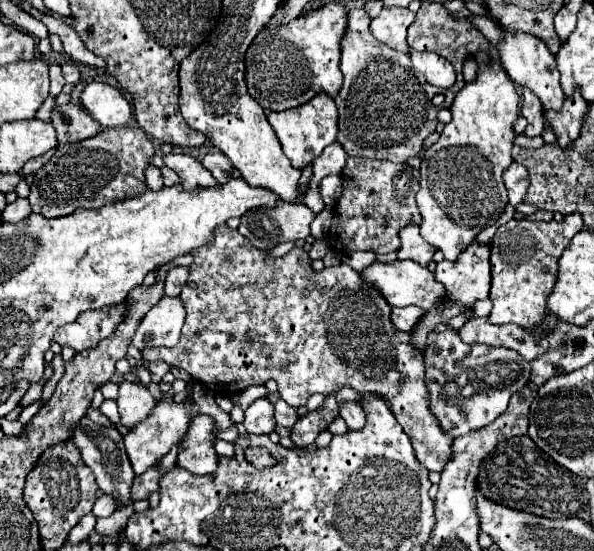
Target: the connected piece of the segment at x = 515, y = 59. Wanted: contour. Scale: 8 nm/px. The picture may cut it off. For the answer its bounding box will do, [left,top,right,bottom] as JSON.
[496,26,564,110]

